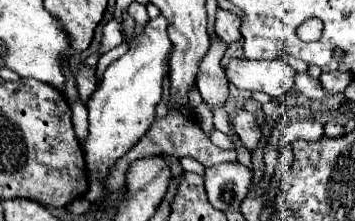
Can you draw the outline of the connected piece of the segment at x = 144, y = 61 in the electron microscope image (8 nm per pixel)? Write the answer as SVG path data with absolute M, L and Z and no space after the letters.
M157 16L149 20L141 34L135 34L129 42L127 54L109 64L103 74L99 88L87 102L89 110L89 138L81 144L85 152L85 162L89 170L89 192L85 198L89 202L99 202L105 198L101 178L109 172L117 158L121 158L137 140L149 130L155 106L163 96L163 80L169 72L169 56L173 52L171 38L167 34L167 19Z

